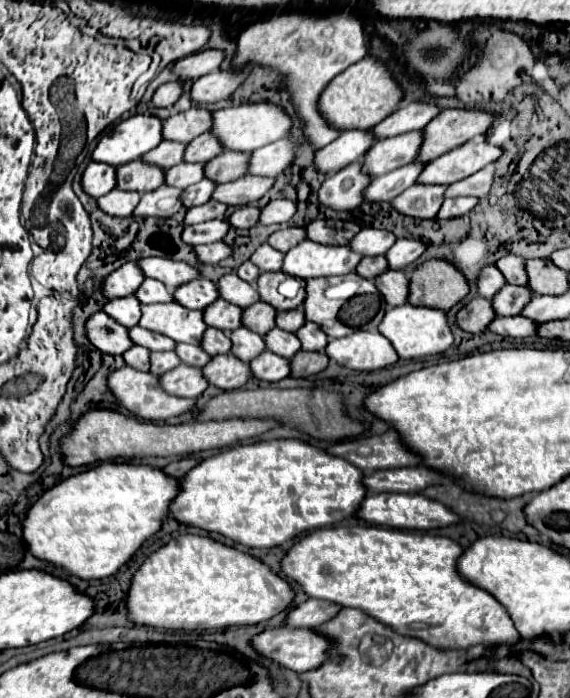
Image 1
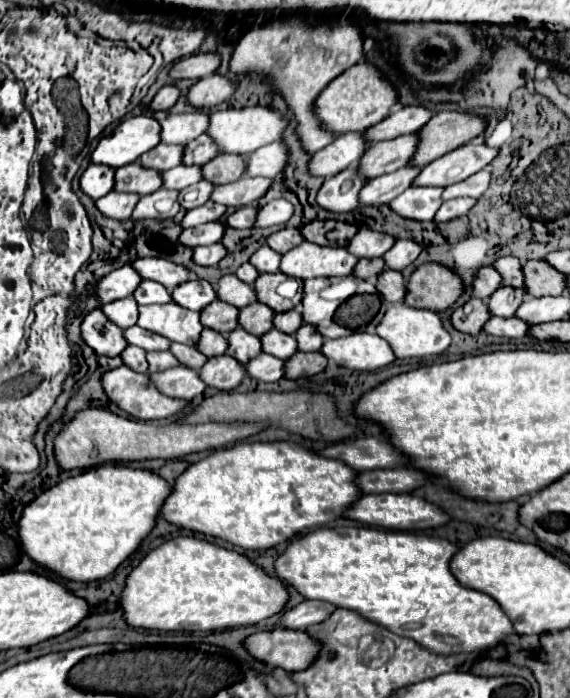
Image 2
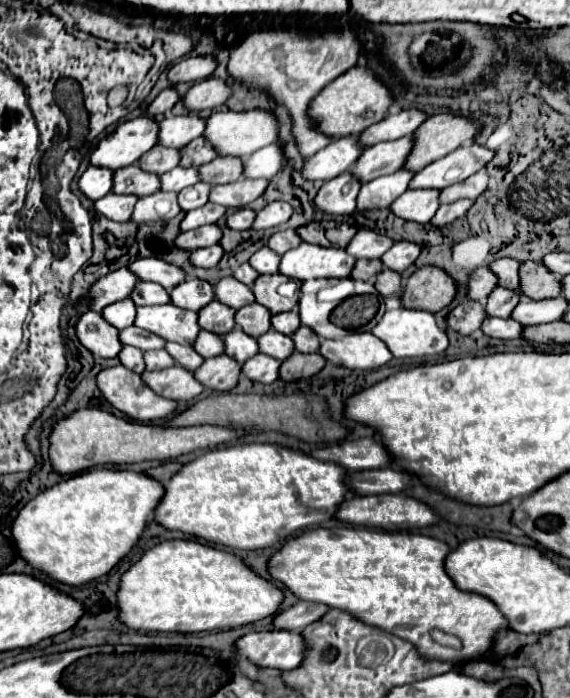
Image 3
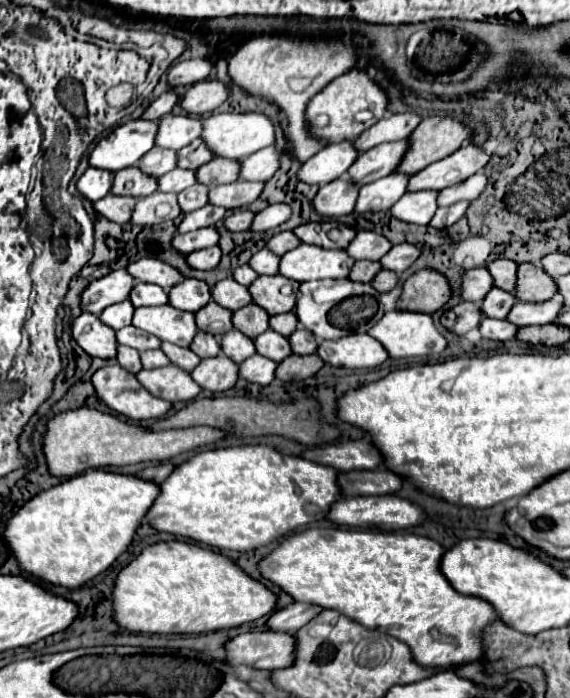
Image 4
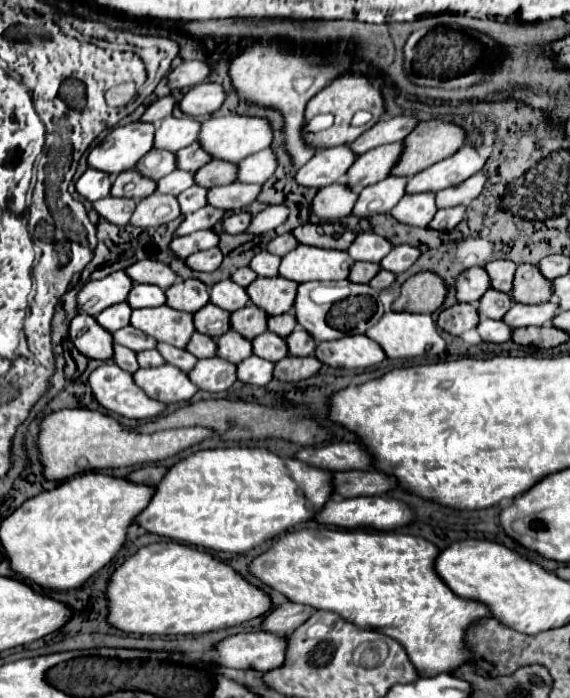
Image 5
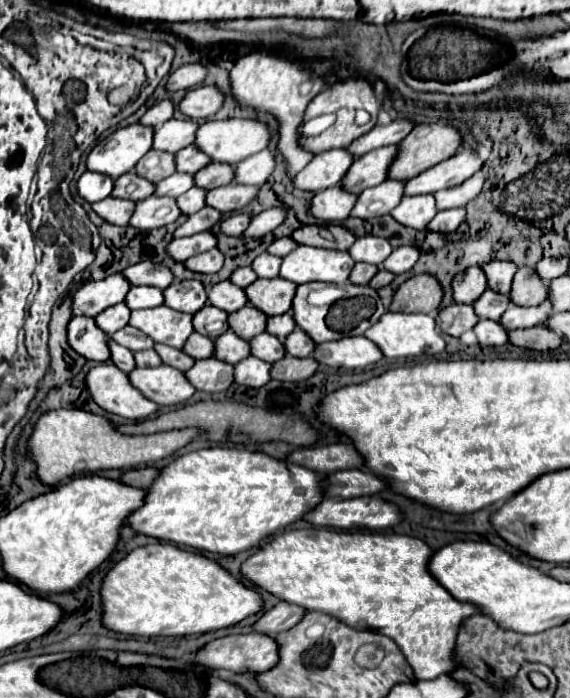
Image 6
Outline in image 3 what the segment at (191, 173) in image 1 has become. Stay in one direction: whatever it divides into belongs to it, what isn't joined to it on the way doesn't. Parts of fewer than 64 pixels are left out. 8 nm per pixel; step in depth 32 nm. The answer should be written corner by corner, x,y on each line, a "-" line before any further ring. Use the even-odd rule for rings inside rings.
176,166
172,168
170,172
162,174
160,176
160,182
162,182
162,190
174,190
174,192
180,192
182,188
188,188
196,182
200,182
200,174
198,174
198,168
184,168
184,166

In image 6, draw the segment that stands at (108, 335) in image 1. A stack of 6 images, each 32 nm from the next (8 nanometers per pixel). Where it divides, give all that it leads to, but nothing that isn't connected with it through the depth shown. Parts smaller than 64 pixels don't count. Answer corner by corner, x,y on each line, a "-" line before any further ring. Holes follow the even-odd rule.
74,316
68,324
68,344
86,360
104,362
110,358
108,348
108,334
104,334
100,328
96,328
94,318
86,316

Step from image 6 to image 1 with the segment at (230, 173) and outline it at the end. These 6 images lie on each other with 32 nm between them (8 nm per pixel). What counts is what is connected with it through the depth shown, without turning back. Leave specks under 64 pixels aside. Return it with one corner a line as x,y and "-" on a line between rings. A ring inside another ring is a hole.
224,150
220,156
216,156
214,160
208,162
206,176
210,180
216,180
218,184
232,182
248,172
248,164
250,164
250,154

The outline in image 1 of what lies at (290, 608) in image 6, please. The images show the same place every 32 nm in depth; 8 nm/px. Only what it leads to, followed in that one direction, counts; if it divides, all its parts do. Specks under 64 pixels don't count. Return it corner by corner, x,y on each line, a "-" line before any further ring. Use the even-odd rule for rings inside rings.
310,598
308,602
296,606
288,614
286,622
292,628
318,628
318,626
324,626
328,620
332,620
340,610
342,610
340,604
334,604
334,602
328,602
328,600

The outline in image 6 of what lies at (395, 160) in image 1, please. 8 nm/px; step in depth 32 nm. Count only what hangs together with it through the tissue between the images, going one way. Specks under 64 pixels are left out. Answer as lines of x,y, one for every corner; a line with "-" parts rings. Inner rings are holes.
390,144
384,148
376,148
360,158
354,160
352,168
346,172
342,186
346,186
348,192
360,194
364,188
376,186
386,180
390,164
398,156
398,144

